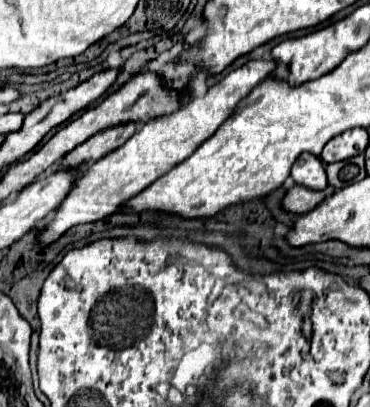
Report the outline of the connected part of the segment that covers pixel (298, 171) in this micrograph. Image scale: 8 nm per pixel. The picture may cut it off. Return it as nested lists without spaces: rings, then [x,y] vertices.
[[[310,152],[300,154],[300,158],[292,166],[292,180],[312,190],[324,190],[328,186],[328,180],[320,156],[314,156]]]

